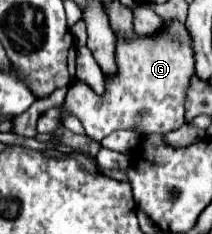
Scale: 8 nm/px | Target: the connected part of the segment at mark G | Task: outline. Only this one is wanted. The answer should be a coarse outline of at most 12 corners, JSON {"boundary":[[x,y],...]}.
{"boundary":[[180,20],[116,36],[104,94],[74,80],[40,116],[52,134],[76,116],[96,142],[114,130],[184,124],[196,64]]}

